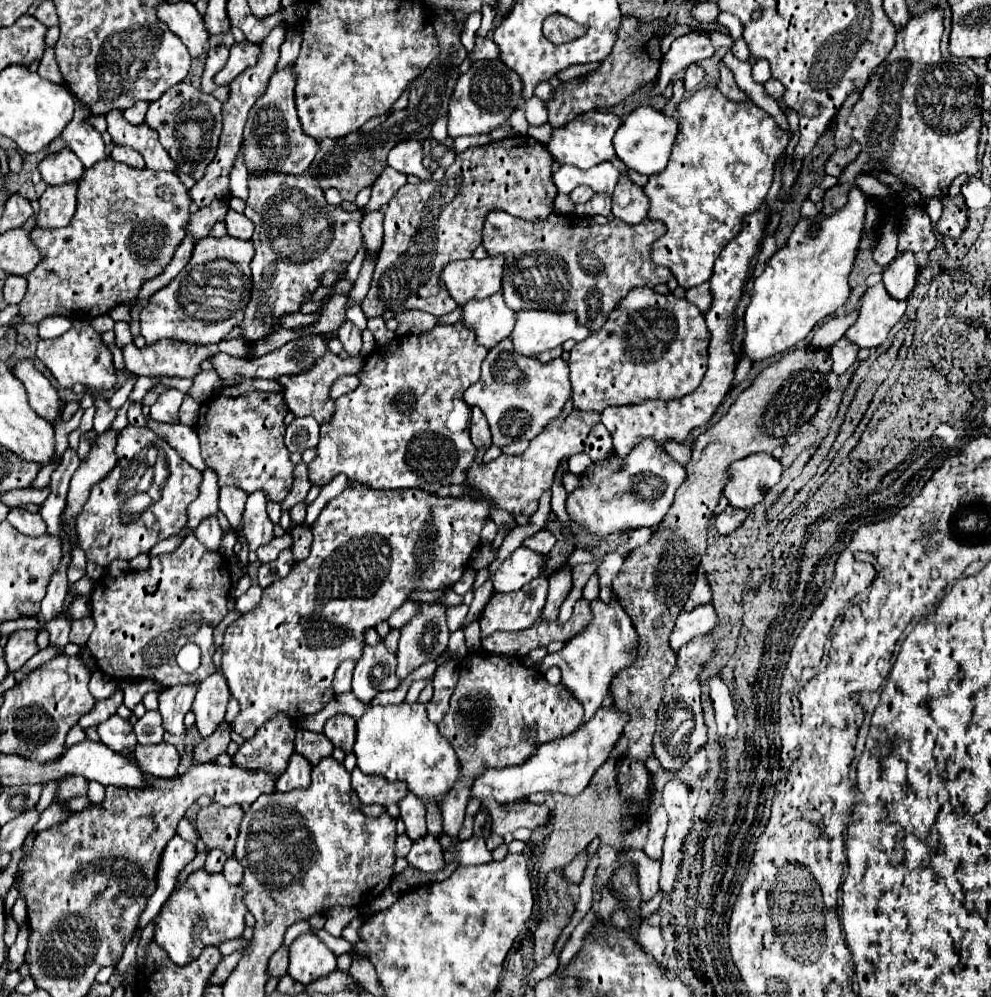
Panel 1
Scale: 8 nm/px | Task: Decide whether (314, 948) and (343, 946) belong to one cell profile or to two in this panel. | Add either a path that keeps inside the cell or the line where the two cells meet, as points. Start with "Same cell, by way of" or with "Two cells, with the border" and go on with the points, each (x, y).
Two cells, with the border (314, 932), (337, 956)

